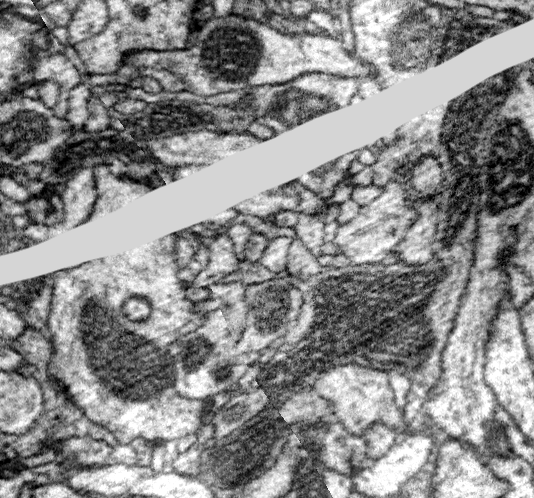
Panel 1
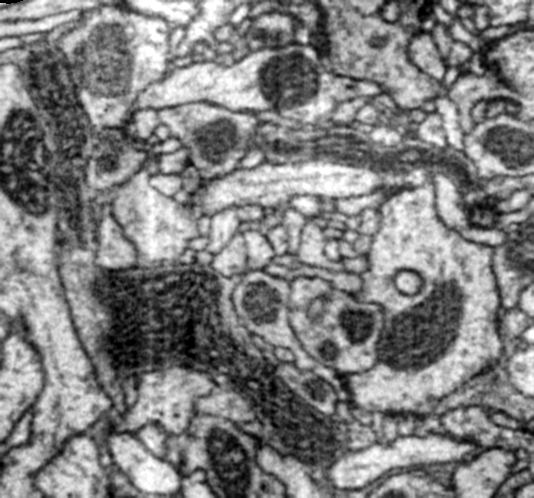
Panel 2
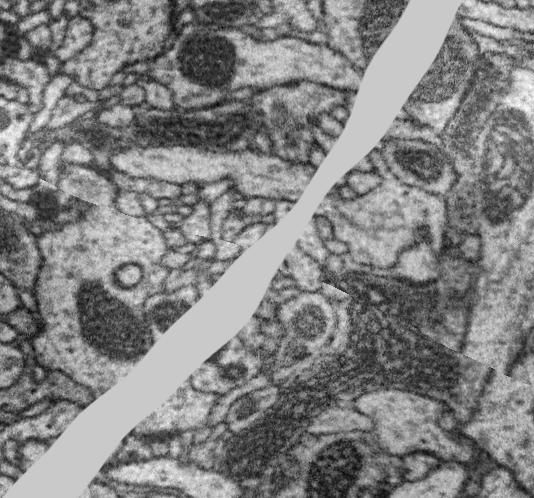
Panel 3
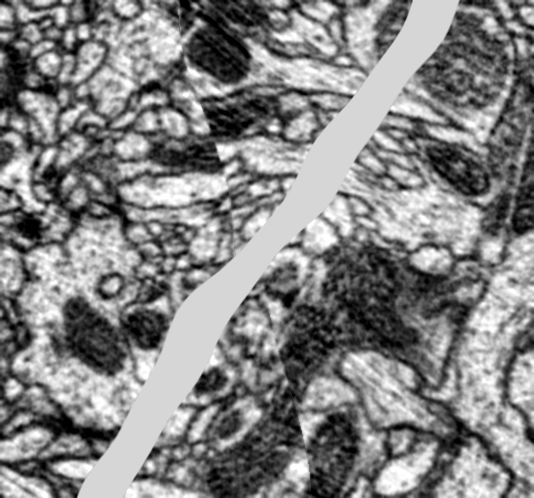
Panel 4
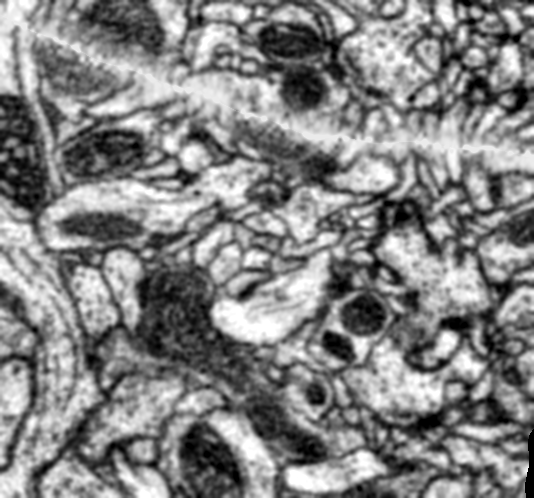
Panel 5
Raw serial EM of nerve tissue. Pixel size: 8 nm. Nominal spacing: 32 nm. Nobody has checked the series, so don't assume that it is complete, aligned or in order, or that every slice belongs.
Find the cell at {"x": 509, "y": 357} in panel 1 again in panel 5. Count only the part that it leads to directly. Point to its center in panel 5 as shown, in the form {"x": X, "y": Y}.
{"x": 5, "y": 404}

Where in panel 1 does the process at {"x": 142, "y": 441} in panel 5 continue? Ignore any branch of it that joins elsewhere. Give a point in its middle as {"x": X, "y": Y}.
{"x": 379, "y": 439}

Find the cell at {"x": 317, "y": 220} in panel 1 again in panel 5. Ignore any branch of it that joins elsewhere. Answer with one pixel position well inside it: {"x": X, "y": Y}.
{"x": 205, "y": 248}

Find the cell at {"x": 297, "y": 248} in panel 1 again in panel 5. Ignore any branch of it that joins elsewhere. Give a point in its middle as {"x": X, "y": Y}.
{"x": 226, "y": 263}

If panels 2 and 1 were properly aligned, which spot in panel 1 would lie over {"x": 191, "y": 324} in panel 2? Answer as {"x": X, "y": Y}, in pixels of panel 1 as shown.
{"x": 339, "y": 324}

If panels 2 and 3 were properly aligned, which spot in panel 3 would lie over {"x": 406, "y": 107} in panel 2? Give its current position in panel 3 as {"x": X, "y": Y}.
{"x": 93, "y": 87}

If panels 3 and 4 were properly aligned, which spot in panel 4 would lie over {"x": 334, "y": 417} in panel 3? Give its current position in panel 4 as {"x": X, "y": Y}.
{"x": 321, "y": 389}

